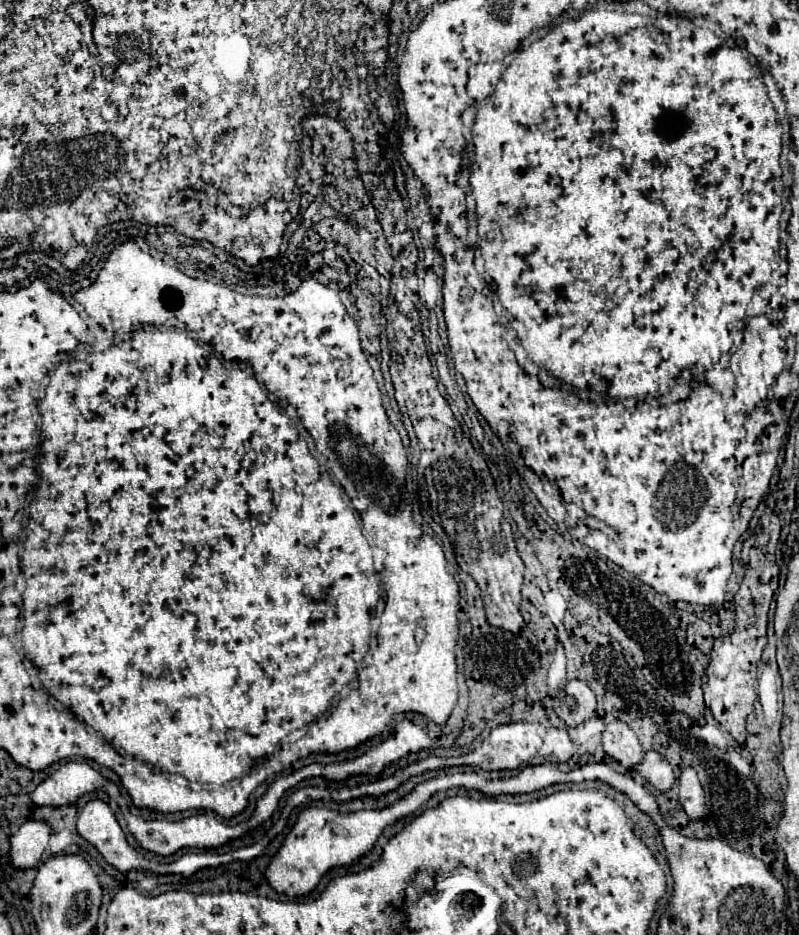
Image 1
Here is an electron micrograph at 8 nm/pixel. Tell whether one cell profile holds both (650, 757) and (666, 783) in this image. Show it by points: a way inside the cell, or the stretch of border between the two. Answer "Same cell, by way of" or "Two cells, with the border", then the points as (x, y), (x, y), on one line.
Same cell, by way of (661, 770)

